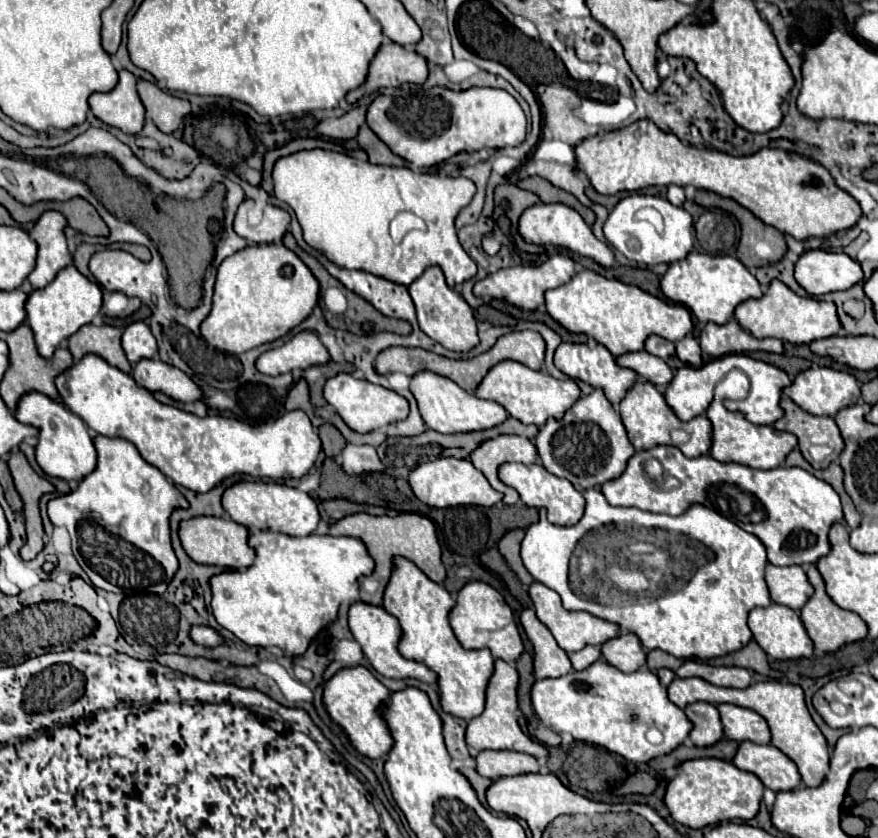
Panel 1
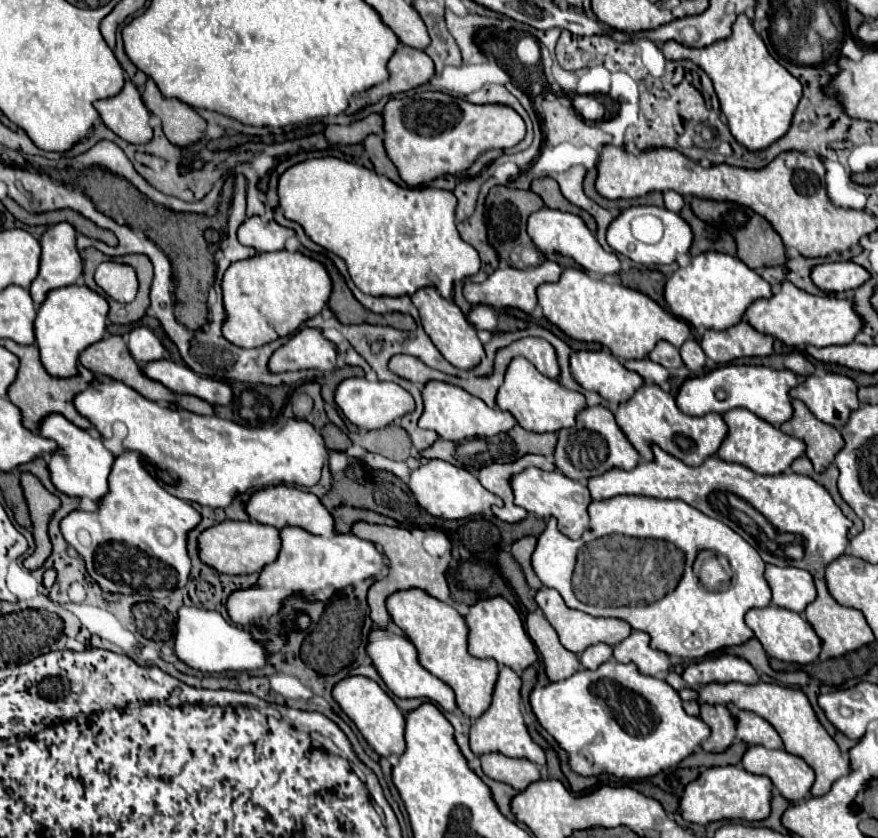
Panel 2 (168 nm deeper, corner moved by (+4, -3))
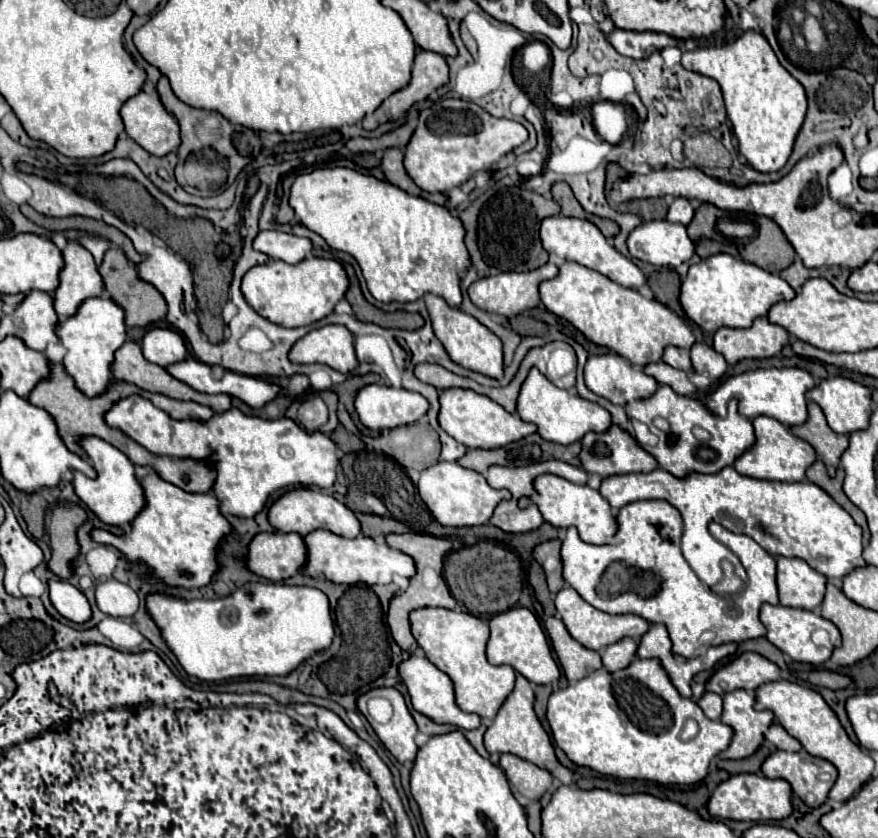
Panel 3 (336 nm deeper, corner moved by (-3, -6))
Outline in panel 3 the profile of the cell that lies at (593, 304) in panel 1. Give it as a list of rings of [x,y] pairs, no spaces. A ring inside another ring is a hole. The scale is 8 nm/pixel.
[[[566,261],[558,277],[540,283],[540,299],[550,313],[570,321],[588,341],[612,349],[638,367],[660,361],[666,345],[690,349],[696,343],[686,321],[666,305],[656,299],[646,299],[638,291],[622,287],[574,261]]]

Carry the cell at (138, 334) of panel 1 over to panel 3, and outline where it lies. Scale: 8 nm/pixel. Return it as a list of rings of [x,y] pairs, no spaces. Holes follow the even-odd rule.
[[[156,327],[144,335],[142,353],[150,363],[166,367],[186,357],[186,345],[182,335],[178,335],[176,331]]]

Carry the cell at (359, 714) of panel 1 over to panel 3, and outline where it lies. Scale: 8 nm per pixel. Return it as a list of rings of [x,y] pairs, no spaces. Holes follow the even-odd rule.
[[[394,687],[370,689],[368,693],[364,693],[364,695],[358,697],[356,705],[358,705],[358,709],[362,711],[362,715],[368,719],[368,723],[372,725],[372,729],[376,731],[376,735],[378,735],[378,739],[384,743],[384,747],[386,747],[400,763],[404,763],[404,761],[414,761],[416,751],[418,751],[414,737],[416,737],[418,729],[416,729],[416,723],[414,723],[414,719],[412,719],[412,715],[410,715],[408,707],[406,707],[406,703],[404,703],[404,697],[402,697]],[[370,697],[386,697],[386,699],[392,703],[394,715],[392,715],[392,719],[390,719],[386,725],[376,723],[376,721],[368,715],[368,711],[366,711],[366,701],[368,701]]]

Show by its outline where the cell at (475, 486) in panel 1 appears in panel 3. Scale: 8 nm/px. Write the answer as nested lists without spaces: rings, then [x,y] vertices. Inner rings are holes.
[[[448,461],[436,463],[420,473],[418,493],[422,501],[426,503],[426,507],[432,511],[432,515],[436,517],[436,521],[448,527],[484,525],[492,517],[496,505],[504,499],[510,499],[506,489],[500,489],[500,491],[492,489],[480,473],[470,471],[458,463],[448,463]]]

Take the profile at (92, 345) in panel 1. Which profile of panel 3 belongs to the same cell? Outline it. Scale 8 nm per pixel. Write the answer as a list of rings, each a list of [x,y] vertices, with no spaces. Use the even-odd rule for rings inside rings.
[[[126,341],[126,343],[116,351],[114,361],[112,361],[112,365],[110,365],[110,371],[112,371],[112,377],[114,377],[114,379],[132,383],[132,385],[140,387],[142,391],[160,393],[160,395],[166,395],[166,397],[172,397],[172,399],[180,399],[180,401],[196,401],[196,403],[200,403],[200,405],[210,407],[214,413],[222,413],[222,411],[228,411],[228,409],[230,409],[230,397],[228,397],[228,395],[206,395],[206,393],[194,391],[192,387],[186,387],[186,383],[174,379],[164,367],[146,361],[144,355],[142,355],[142,351],[140,351],[140,345],[134,343],[134,341]]]

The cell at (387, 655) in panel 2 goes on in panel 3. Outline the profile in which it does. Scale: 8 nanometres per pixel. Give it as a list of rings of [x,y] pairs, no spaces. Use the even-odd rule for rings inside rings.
[[[410,655],[406,661],[400,661],[398,665],[398,675],[402,679],[402,683],[408,689],[412,707],[418,713],[424,713],[426,717],[430,717],[436,723],[450,723],[454,727],[460,729],[476,729],[480,725],[480,717],[472,715],[472,713],[464,713],[456,703],[454,703],[454,689],[452,689],[452,681],[446,673],[442,673],[434,663],[430,663],[426,657],[420,655]]]

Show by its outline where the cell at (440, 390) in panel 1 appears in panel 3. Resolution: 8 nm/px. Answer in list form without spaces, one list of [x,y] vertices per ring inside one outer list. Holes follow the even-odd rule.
[[[444,389],[440,393],[438,423],[450,437],[454,437],[458,443],[464,443],[468,449],[474,449],[474,447],[482,447],[482,449],[502,447],[506,443],[518,441],[518,439],[536,431],[536,427],[532,423],[522,421],[516,413],[504,411],[490,397],[474,393],[470,389]]]

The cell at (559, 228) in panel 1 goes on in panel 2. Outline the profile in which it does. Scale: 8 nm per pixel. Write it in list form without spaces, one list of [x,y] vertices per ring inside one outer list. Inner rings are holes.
[[[545,206],[545,208],[541,208],[529,216],[527,232],[541,252],[557,252],[563,256],[571,256],[587,272],[607,276],[607,274],[617,274],[621,270],[619,258],[613,252],[605,252],[601,248],[601,244],[597,242],[597,238],[591,234],[591,230],[585,226],[585,222],[575,214],[551,210]]]

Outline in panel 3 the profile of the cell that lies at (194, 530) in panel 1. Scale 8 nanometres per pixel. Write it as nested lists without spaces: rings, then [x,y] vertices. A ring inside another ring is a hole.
[[[256,533],[248,545],[246,567],[268,581],[282,581],[298,573],[304,561],[306,547],[298,533]]]

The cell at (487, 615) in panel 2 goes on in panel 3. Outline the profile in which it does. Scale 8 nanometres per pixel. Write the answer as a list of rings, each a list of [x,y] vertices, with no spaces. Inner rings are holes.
[[[512,607],[504,613],[494,615],[488,621],[488,627],[490,627],[490,639],[486,645],[486,657],[492,665],[510,665],[536,685],[550,685],[558,681],[560,669],[552,657],[550,643],[542,633],[542,627],[532,611],[524,607]]]

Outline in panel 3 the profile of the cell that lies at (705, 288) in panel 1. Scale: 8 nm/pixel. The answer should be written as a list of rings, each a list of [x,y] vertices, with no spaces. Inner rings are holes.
[[[718,253],[702,259],[688,269],[688,275],[680,289],[680,303],[684,313],[696,325],[700,325],[708,333],[714,333],[720,327],[750,327],[750,323],[756,317],[766,315],[774,303],[792,299],[794,295],[794,289],[778,275],[772,275],[742,259],[734,259],[728,253]]]

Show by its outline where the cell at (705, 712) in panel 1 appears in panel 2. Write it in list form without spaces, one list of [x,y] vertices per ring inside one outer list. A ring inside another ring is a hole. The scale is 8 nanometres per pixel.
[[[703,704],[701,720],[711,728],[711,736],[701,744],[707,752],[723,752],[735,740],[735,716],[723,704]]]

